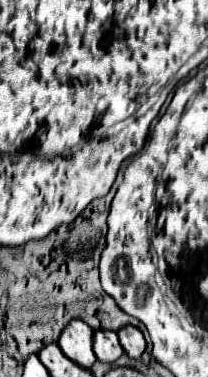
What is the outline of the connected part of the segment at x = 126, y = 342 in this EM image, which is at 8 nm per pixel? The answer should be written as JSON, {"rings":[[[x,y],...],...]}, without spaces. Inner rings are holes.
{"rings":[[[125,326],[117,332],[117,336],[119,336],[119,342],[129,358],[141,358],[141,354],[145,352],[145,338],[137,328]]]}

